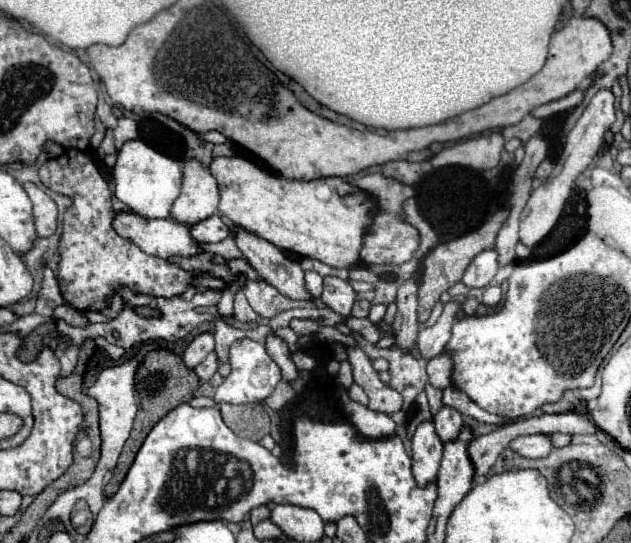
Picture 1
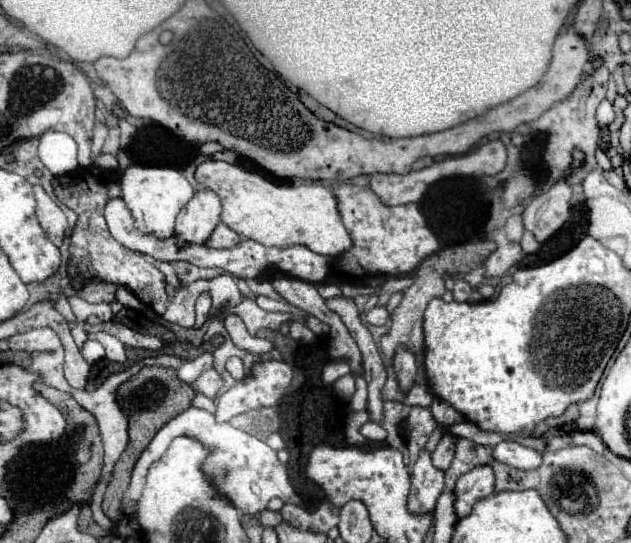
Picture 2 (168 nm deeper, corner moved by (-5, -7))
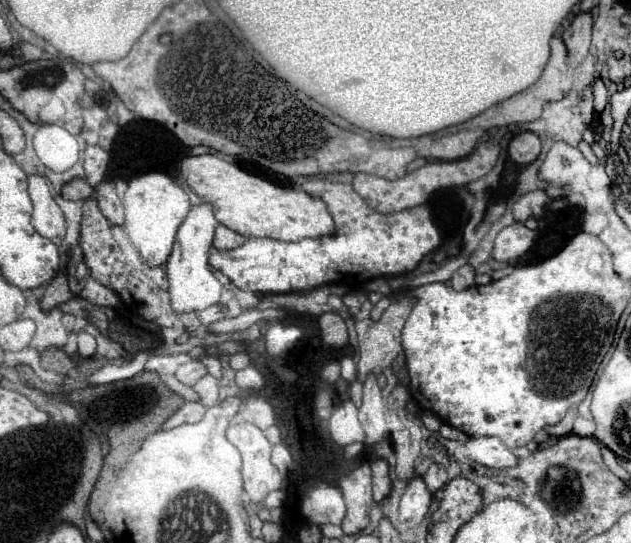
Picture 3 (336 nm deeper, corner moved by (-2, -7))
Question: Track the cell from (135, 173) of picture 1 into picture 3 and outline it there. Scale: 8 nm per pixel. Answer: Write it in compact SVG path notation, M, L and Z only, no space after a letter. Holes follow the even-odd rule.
M147 172L129 180L129 188L123 198L123 208L125 208L123 230L139 250L143 262L149 266L163 266L171 254L177 226L191 208L187 192L167 174Z

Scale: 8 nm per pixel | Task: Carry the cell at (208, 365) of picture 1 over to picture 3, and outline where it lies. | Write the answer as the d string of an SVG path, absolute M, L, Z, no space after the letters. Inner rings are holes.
M211 374L203 376L193 388L201 396L201 404L203 406L213 406L219 400L219 382Z

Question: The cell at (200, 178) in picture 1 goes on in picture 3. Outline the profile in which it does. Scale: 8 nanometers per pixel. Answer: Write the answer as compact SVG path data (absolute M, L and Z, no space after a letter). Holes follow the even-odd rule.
M201 202L189 210L185 220L181 222L177 234L175 234L175 244L171 250L171 256L165 264L167 268L167 278L169 278L169 296L171 296L171 306L175 312L193 312L207 308L219 300L221 294L221 284L213 276L211 266L207 264L207 256L213 244L213 234L215 234L215 210L211 204Z

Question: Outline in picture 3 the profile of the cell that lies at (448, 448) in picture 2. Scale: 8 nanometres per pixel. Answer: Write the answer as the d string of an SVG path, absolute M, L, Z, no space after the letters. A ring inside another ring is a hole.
M431 464L429 466L429 472L425 474L425 484L427 484L427 488L431 490L431 492L437 492L439 488L443 488L445 484L447 484L447 472L445 472L445 468L441 468L439 464Z

